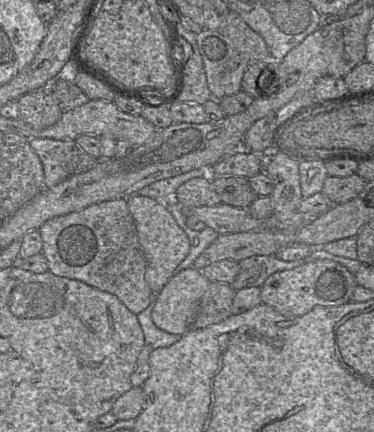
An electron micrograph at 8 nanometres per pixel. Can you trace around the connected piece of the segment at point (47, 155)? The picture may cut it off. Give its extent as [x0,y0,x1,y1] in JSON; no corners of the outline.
[27,137,100,188]

